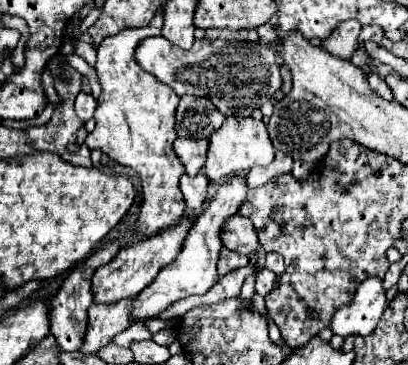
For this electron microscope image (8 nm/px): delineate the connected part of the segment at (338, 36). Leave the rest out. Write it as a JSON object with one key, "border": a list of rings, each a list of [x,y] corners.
{"border":[[[343,22],[343,26],[339,26],[339,30],[331,34],[331,38],[321,42],[321,48],[325,48],[329,54],[337,58],[349,60],[353,52],[359,48],[359,32],[361,32],[361,24]]]}

